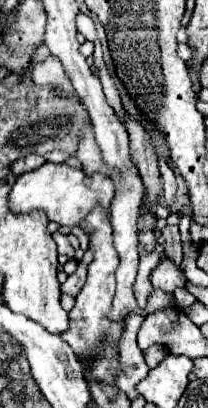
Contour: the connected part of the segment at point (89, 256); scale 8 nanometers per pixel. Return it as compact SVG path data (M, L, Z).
M93 250L89 252L85 252L85 256L83 256L83 260L77 264L77 270L75 270L75 274L71 274L71 276L67 276L67 280L65 280L65 284L61 286L61 292L64 294L69 294L69 296L77 296L79 294L79 290L83 288L83 284L85 284L85 278L87 278L87 266L93 262Z

